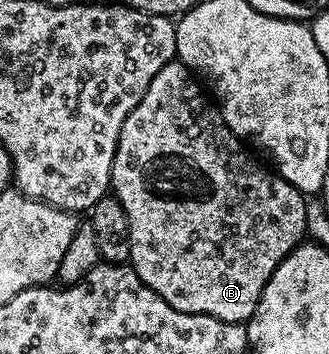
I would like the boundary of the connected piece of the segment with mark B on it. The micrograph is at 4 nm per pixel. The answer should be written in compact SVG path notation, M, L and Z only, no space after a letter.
M172 60L153 76L149 88L145 88L145 96L125 116L125 124L121 124L121 136L117 142L117 152L113 158L113 172L111 173L110 193L125 208L125 216L129 220L129 240L131 241L130 266L141 276L141 280L161 300L168 302L173 308L177 308L186 314L204 314L213 316L222 322L234 322L245 324L253 316L253 312L259 306L261 292L265 292L265 284L269 284L269 276L277 272L281 260L289 256L304 241L303 233L307 230L307 202L308 199L293 184L289 184L274 169L258 166L250 158L248 147L225 124L225 120L219 114L219 107L205 93L204 87L197 81L196 75L181 61Z

